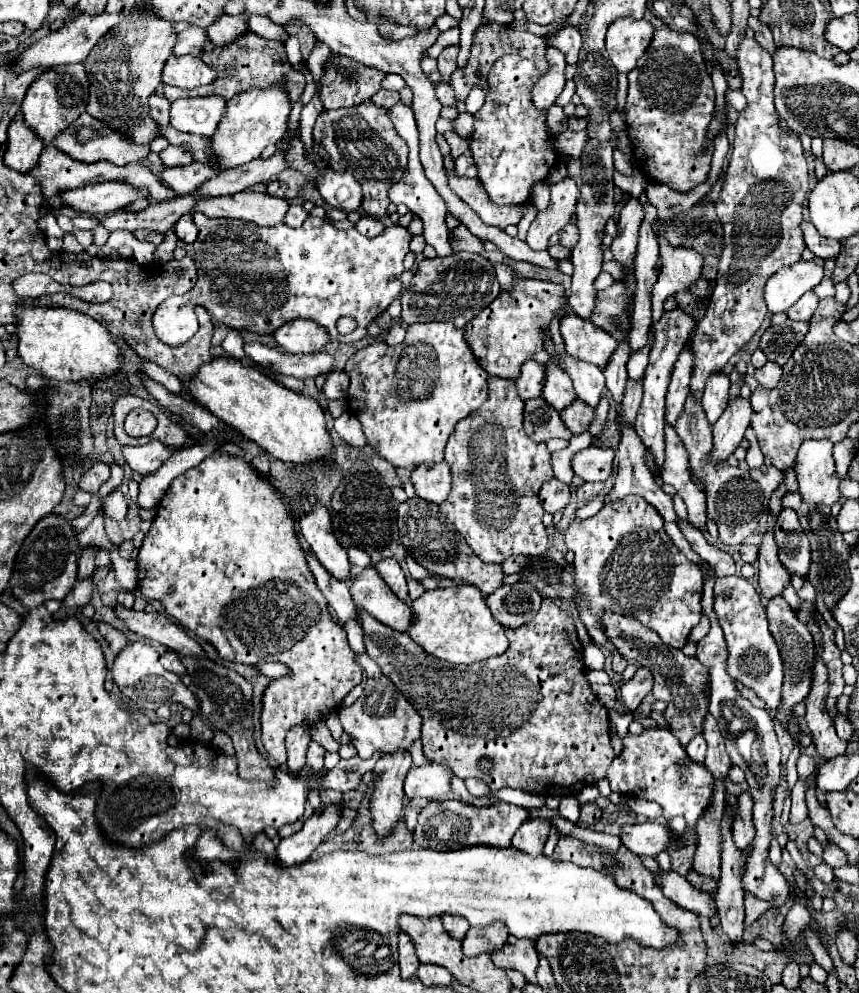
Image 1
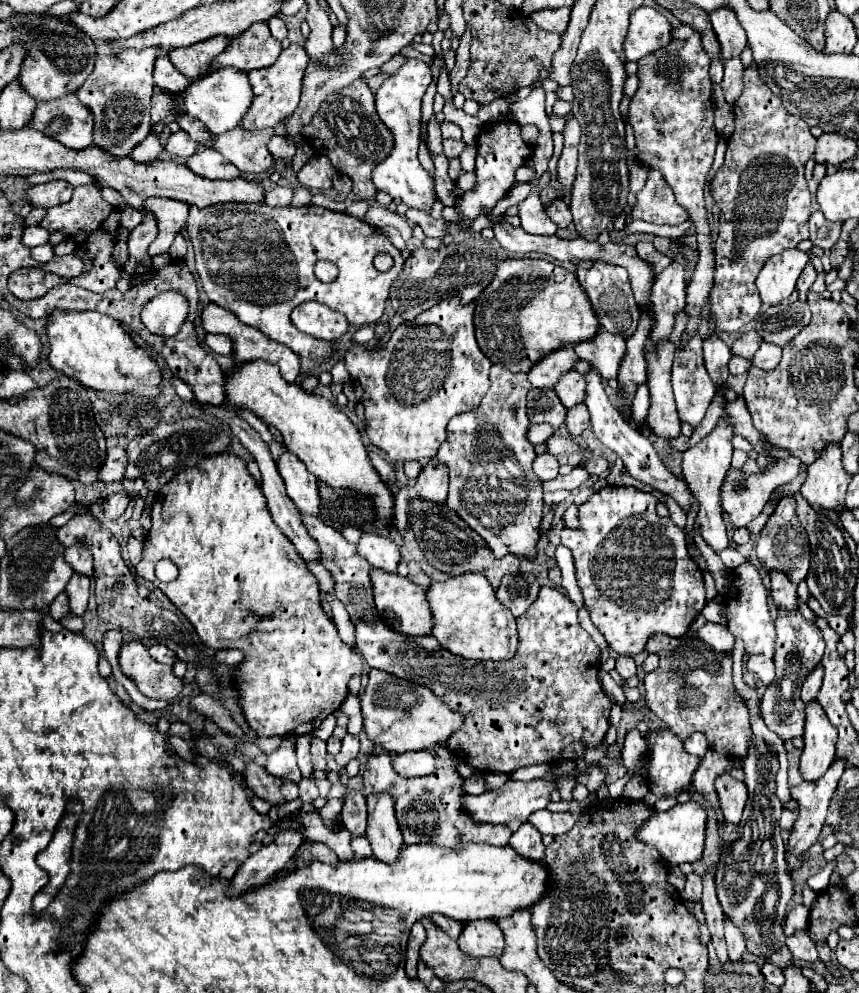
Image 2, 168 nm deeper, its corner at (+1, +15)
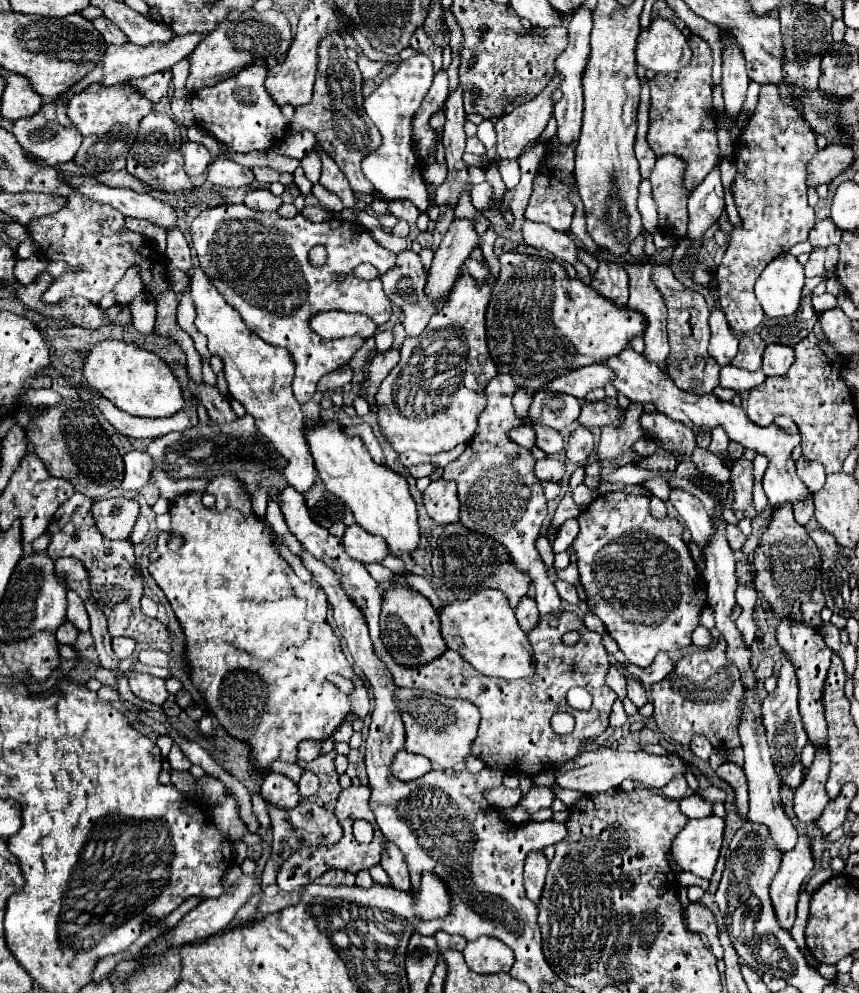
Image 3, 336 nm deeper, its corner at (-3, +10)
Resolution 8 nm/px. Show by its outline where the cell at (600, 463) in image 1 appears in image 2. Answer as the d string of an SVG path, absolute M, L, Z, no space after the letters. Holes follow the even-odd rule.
M552 434L546 442L546 450L554 456L564 456L564 454L572 454L572 452L578 452L578 446L574 442L572 436L558 436L558 434Z

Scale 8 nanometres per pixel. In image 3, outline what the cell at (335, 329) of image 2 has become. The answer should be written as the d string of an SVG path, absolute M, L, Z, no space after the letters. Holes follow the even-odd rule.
M324 311L310 319L310 329L324 339L362 337L368 339L376 333L376 323L368 315L356 315L346 311Z

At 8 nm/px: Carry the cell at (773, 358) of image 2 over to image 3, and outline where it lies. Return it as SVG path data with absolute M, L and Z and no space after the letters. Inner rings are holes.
M768 345L764 351L764 373L770 375L784 375L794 361L794 349L786 345Z

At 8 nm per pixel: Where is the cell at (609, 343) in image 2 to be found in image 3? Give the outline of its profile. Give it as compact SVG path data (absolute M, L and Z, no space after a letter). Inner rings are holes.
M626 347L620 355L614 355L614 357L606 359L606 367L614 371L612 385L620 393L624 393L630 401L654 403L658 411L662 411L664 415L668 415L674 421L680 421L694 435L704 433L704 431L712 431L714 427L722 427L732 441L740 443L746 449L756 451L758 455L764 455L768 459L768 469L764 473L764 493L766 493L766 497L768 497L772 507L778 507L782 503L800 501L800 499L804 499L810 493L806 489L806 485L798 479L794 461L790 457L792 449L800 443L800 435L798 433L790 435L788 431L784 431L778 425L760 427L760 425L756 425L756 423L752 423L748 419L748 415L744 413L742 407L736 407L734 403L720 401L714 393L698 397L698 395L684 393L684 391L676 389L672 379L668 379L664 373L660 373L660 369L656 369L656 365L648 365L648 361L644 361L644 355L632 351L630 347Z

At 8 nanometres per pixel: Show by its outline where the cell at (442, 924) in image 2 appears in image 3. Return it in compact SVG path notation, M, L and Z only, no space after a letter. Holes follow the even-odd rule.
M438 931L438 933L434 935L434 939L438 941L438 949L440 949L440 953L446 951L446 949L458 949L458 951L462 951L462 949L466 947L466 939L460 937L460 935L450 935L450 933Z

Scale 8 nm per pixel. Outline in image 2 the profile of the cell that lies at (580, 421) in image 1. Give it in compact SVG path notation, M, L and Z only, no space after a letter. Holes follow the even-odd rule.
M578 404L576 408L568 410L566 416L566 428L570 432L570 436L580 436L590 424L590 416L588 416L588 408L584 404Z

